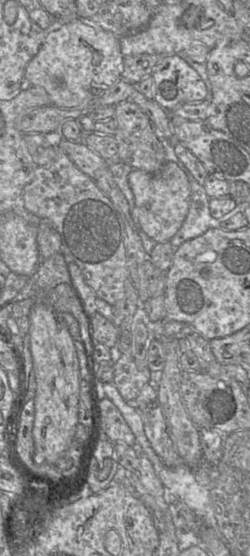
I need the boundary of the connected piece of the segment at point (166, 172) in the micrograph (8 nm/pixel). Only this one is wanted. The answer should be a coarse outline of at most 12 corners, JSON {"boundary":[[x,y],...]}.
{"boundary":[[165,162],[133,169],[132,218],[157,243],[178,232],[189,209],[184,171]]}

